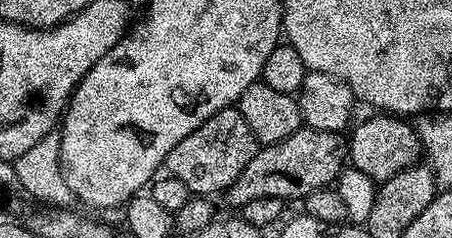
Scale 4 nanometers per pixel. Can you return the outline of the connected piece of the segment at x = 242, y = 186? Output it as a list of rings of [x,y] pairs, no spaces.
[[[302,126],[287,138],[258,147],[257,153],[243,166],[243,174],[224,193],[223,199],[240,210],[251,198],[280,198],[286,202],[300,201],[315,190],[330,187],[347,164],[347,148],[336,132],[320,132]]]

